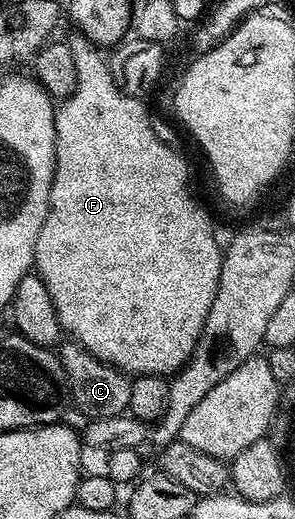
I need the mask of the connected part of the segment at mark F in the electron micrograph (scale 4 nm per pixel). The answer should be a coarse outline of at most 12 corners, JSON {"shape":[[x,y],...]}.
{"shape":[[67,41],[35,273],[130,376],[193,355],[223,246],[106,55]]}

